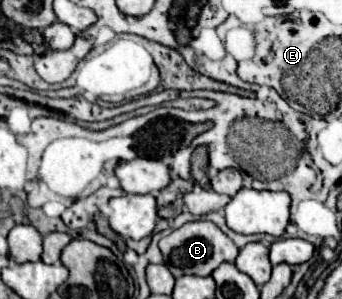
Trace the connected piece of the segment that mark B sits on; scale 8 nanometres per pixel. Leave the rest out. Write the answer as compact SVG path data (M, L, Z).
M191 221L191 223L185 223L183 227L175 229L167 237L163 237L159 241L159 249L163 253L163 259L169 265L181 269L187 275L199 275L199 277L211 275L213 269L217 269L225 261L235 261L235 257L239 253L237 245L211 221Z

